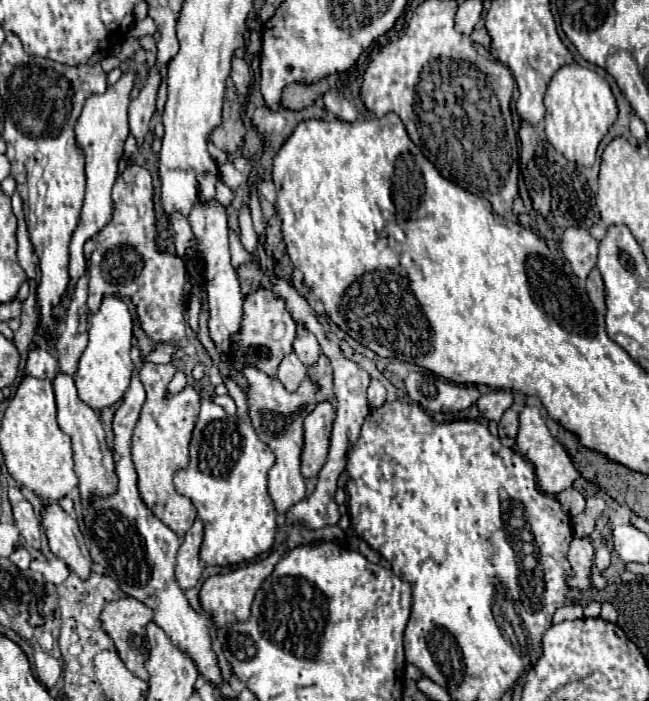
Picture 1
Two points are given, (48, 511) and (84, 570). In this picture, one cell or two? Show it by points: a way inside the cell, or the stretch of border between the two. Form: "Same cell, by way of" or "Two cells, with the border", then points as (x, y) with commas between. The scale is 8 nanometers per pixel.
Same cell, by way of (63, 537)

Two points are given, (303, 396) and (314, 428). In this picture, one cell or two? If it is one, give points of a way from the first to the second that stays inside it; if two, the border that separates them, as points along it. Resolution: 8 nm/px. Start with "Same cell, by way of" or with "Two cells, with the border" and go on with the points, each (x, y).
Two cells, with the border (306, 479), (304, 479), (300, 471), (300, 457), (304, 444), (304, 419), (310, 411), (315, 409), (320, 399)

